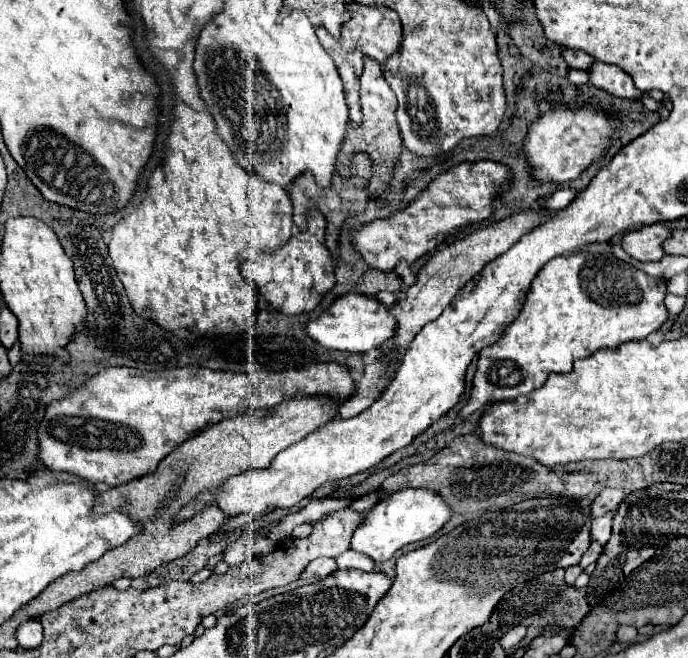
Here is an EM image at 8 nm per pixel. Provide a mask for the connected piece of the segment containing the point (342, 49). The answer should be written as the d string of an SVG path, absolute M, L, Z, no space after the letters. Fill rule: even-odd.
M352 1L350 3L350 21L342 27L340 39L334 39L324 27L316 27L316 35L320 39L320 45L326 49L326 53L334 59L334 63L338 67L338 75L344 83L346 103L348 103L348 109L350 109L350 119L354 123L360 123L360 119L362 119L360 103L358 103L358 87L360 87L358 79L360 79L360 73L362 73L362 59L360 57L368 55L368 57L382 63L392 53L396 53L398 47L400 47L400 41L402 41L400 19L398 19L396 11L392 11L390 7L368 7L368 5Z

